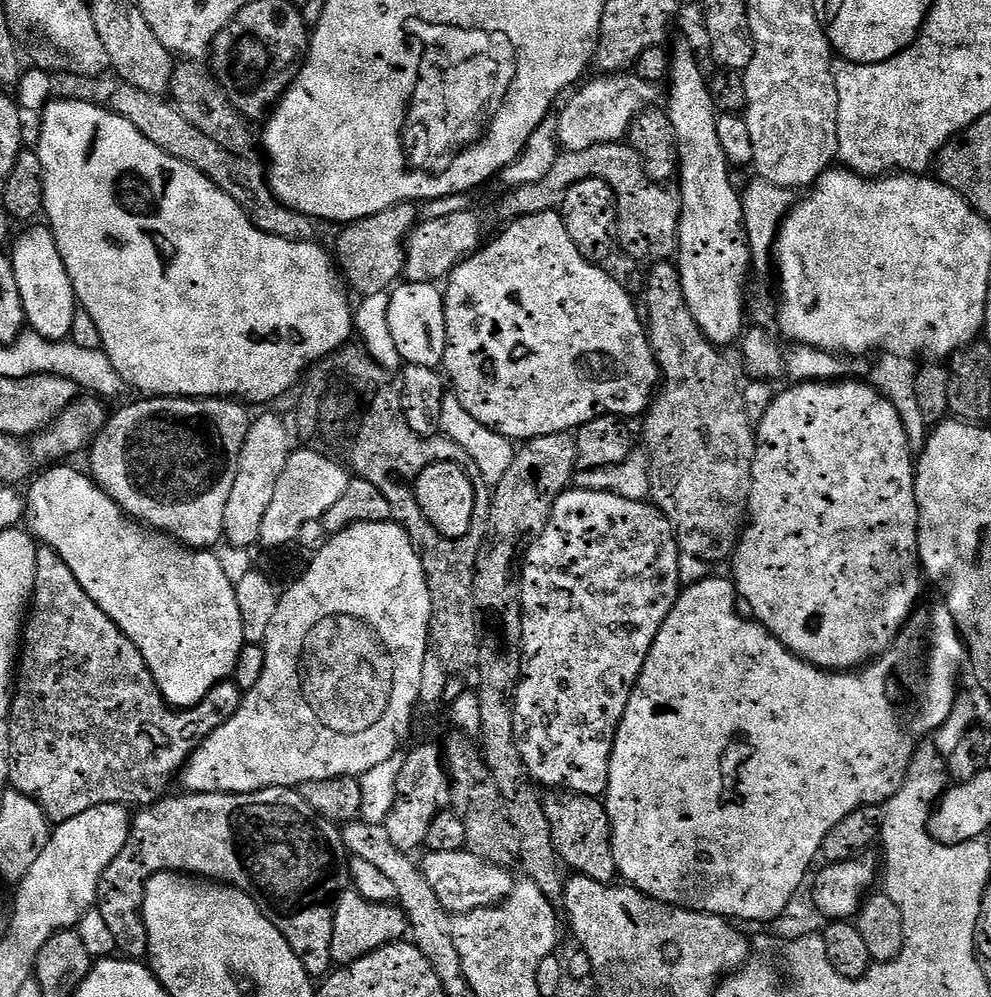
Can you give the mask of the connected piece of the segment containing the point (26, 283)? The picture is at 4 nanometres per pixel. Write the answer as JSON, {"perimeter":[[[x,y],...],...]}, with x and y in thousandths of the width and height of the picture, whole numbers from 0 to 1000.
{"perimeter":[[[32,225],[17,240],[13,240],[10,256],[17,276],[18,293],[26,311],[27,326],[44,341],[66,342],[73,333],[79,312],[77,296],[66,264],[63,263],[54,237],[47,226]]]}

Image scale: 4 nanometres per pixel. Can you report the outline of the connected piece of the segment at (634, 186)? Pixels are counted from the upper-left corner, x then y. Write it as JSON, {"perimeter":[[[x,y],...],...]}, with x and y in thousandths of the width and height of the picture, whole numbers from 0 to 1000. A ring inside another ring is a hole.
{"perimeter":[[[632,142],[604,144],[590,151],[568,151],[560,160],[558,170],[546,183],[533,184],[516,190],[512,194],[513,197],[506,203],[503,215],[510,220],[509,222],[515,223],[523,218],[539,214],[560,212],[575,187],[581,186],[583,182],[593,181],[595,178],[612,182],[621,193],[622,210],[624,211],[623,246],[628,253],[630,251],[631,255],[640,261],[654,261],[653,263],[657,264],[672,263],[681,258],[683,227],[686,225],[686,200],[679,192],[677,194],[672,190],[674,188],[652,175],[643,152]]]}

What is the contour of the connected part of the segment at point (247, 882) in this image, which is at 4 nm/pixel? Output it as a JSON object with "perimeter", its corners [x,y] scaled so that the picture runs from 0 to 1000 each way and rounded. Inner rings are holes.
{"perimeter":[[[265,790],[259,794],[191,794],[187,793],[186,798],[166,797],[164,802],[159,802],[155,806],[151,806],[140,811],[141,814],[132,819],[133,831],[129,835],[127,841],[127,849],[123,849],[123,853],[119,853],[119,861],[115,861],[115,865],[111,865],[111,869],[107,869],[107,873],[101,878],[101,888],[97,894],[96,910],[101,911],[101,923],[105,926],[107,934],[113,938],[113,943],[122,951],[124,958],[130,963],[138,965],[144,964],[149,957],[149,944],[145,941],[141,943],[133,943],[133,919],[140,920],[145,914],[145,890],[147,885],[151,885],[151,881],[155,881],[155,877],[163,877],[164,875],[180,875],[189,877],[199,881],[230,887],[234,891],[239,891],[248,896],[252,901],[256,901],[256,905],[260,909],[260,913],[264,913],[264,917],[272,925],[276,925],[276,929],[285,937],[285,941],[289,941],[289,945],[293,945],[293,953],[297,953],[297,957],[301,957],[301,961],[305,965],[305,969],[311,978],[316,981],[327,981],[336,974],[337,964],[335,962],[335,946],[337,945],[337,917],[339,916],[339,908],[343,901],[343,896],[348,894],[349,888],[352,886],[351,877],[352,860],[349,858],[347,850],[347,840],[344,831],[335,823],[325,820],[317,812],[313,812],[313,808],[309,808],[309,804],[305,801],[299,790]]]}

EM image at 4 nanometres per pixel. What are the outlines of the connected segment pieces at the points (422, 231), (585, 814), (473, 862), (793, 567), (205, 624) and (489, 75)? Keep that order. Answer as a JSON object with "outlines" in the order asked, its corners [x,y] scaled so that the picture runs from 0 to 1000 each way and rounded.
{"outlines":[[[[479,210],[459,213],[443,220],[421,224],[409,245],[408,277],[413,283],[443,284],[487,244],[486,221]]],[[[557,792],[548,799],[551,820],[555,824],[555,837],[559,841],[559,853],[565,858],[570,868],[577,870],[578,876],[599,881],[599,885],[619,886],[623,882],[620,853],[618,852],[618,829],[614,819],[614,811],[600,798],[585,798],[581,794]]],[[[471,853],[454,857],[432,855],[429,860],[426,863],[428,880],[430,885],[434,885],[434,893],[442,897],[442,905],[446,905],[451,915],[463,917],[476,915],[480,911],[497,910],[509,904],[519,890],[516,879],[518,876],[514,872],[483,863],[478,856]]],[[[853,379],[847,383],[818,383],[804,384],[802,387],[792,388],[791,394],[784,396],[779,402],[779,406],[773,413],[773,417],[769,419],[766,425],[762,426],[763,431],[763,454],[761,455],[761,467],[759,468],[759,505],[757,507],[757,521],[754,523],[753,529],[748,537],[746,546],[743,547],[741,557],[738,559],[739,566],[738,581],[743,587],[743,596],[748,603],[755,605],[758,617],[764,626],[777,636],[781,636],[781,640],[785,640],[785,644],[789,644],[789,648],[793,648],[802,658],[809,660],[814,666],[820,666],[822,670],[832,670],[836,674],[854,674],[857,672],[867,671],[869,668],[881,663],[885,658],[890,657],[899,650],[904,638],[912,630],[916,619],[920,617],[925,609],[924,601],[928,598],[928,582],[930,583],[930,567],[928,565],[928,549],[926,548],[926,504],[924,503],[923,477],[924,465],[922,464],[922,452],[915,441],[914,431],[911,429],[910,420],[906,417],[905,411],[895,401],[890,394],[884,392],[876,383],[867,385],[866,382],[860,381],[864,379]]],[[[69,467],[45,468],[27,486],[27,533],[41,547],[55,552],[63,564],[71,568],[75,580],[79,580],[79,588],[139,648],[166,704],[179,712],[195,710],[212,696],[216,687],[233,679],[240,656],[247,648],[237,586],[228,580],[217,553],[187,550],[173,538],[133,521],[98,489],[92,476],[84,477],[77,469],[65,468]]],[[[416,16],[412,20],[412,36],[424,44],[424,52],[416,48],[404,67],[414,74],[416,83],[404,115],[408,131],[406,159],[415,175],[441,180],[452,177],[464,156],[472,156],[476,148],[484,148],[496,136],[505,112],[513,108],[513,100],[521,92],[525,48],[506,28],[460,24],[448,16]]]]}

